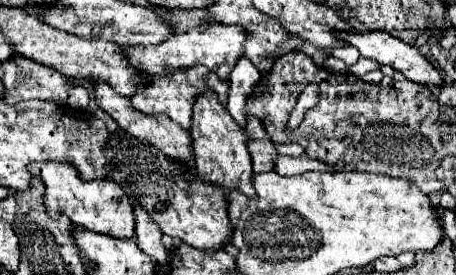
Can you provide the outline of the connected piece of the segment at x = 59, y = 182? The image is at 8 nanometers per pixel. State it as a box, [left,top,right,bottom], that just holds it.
[31,163,135,239]

